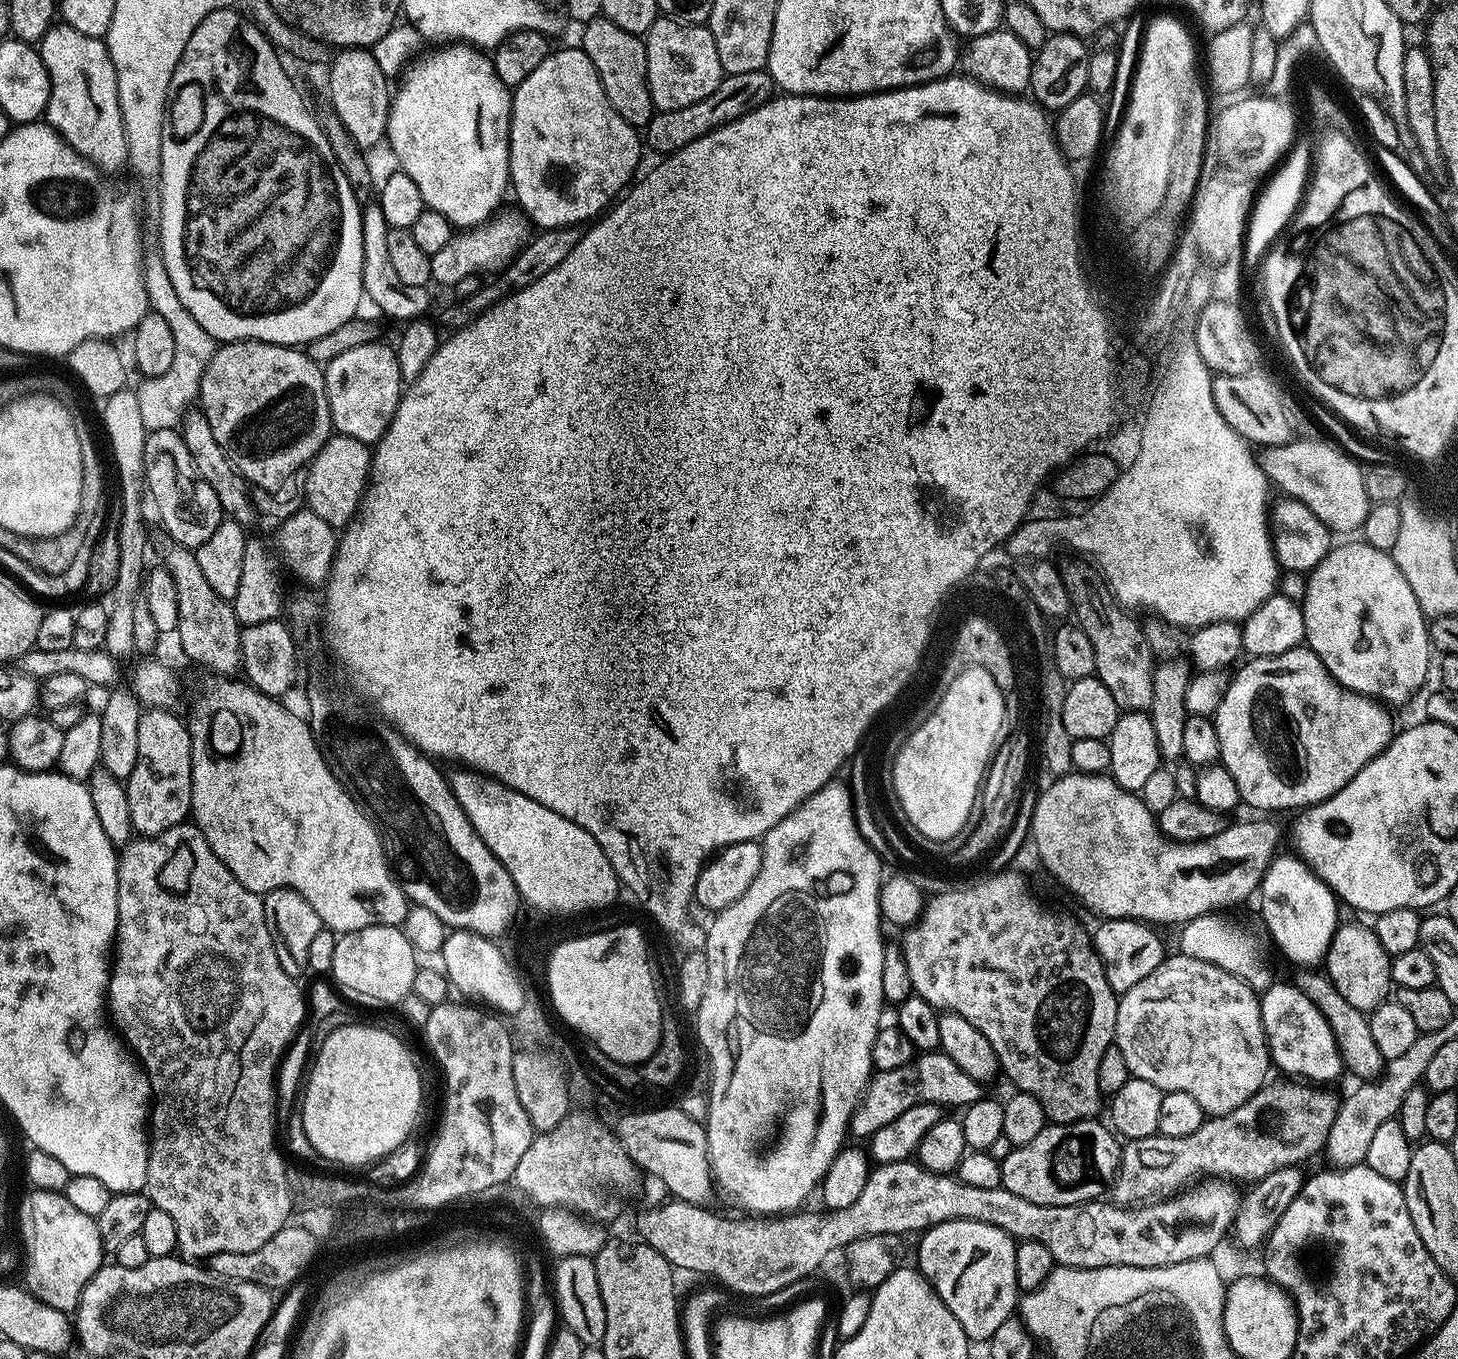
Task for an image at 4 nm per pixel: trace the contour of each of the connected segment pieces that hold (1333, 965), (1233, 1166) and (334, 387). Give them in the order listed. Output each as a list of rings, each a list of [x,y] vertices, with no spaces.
[[[1361,922],[1340,924],[1328,947],[1326,975],[1336,988],[1360,1012],[1370,1014],[1385,1003],[1393,991],[1392,957],[1376,937],[1375,931]]]
[[[1247,1114],[1214,1116],[1205,1119],[1204,1124],[1186,1138],[1170,1138],[1157,1134],[1133,1140],[1129,1148],[1132,1149],[1129,1152],[1127,1149],[1126,1159],[1120,1165],[1120,1174],[1114,1185],[1115,1199],[1125,1206],[1147,1201],[1144,1200],[1147,1196],[1159,1197],[1161,1194],[1175,1193],[1181,1186],[1189,1183],[1188,1176],[1209,1174],[1233,1181],[1259,1182],[1279,1168],[1291,1165],[1294,1160],[1291,1143],[1265,1130]]]
[[[376,343],[354,346],[354,350],[338,354],[338,358],[324,368],[324,385],[333,429],[341,436],[358,438],[369,446],[375,445],[384,436],[402,395],[400,359],[391,347]]]

